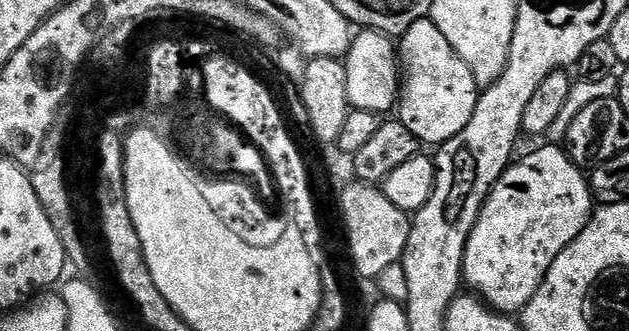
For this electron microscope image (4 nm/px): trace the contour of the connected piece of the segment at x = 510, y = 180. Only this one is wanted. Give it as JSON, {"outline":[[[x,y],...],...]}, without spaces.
{"outline":[[[550,143],[544,147],[538,150],[537,156],[518,159],[505,169],[499,182],[495,182],[493,193],[481,207],[475,230],[471,230],[471,238],[467,242],[461,267],[464,283],[468,287],[470,284],[474,288],[470,289],[493,311],[502,314],[517,314],[528,306],[547,270],[551,270],[551,262],[555,262],[555,258],[559,258],[559,254],[563,254],[563,250],[567,250],[567,246],[583,234],[595,207],[586,173],[573,165],[564,147]]]}

